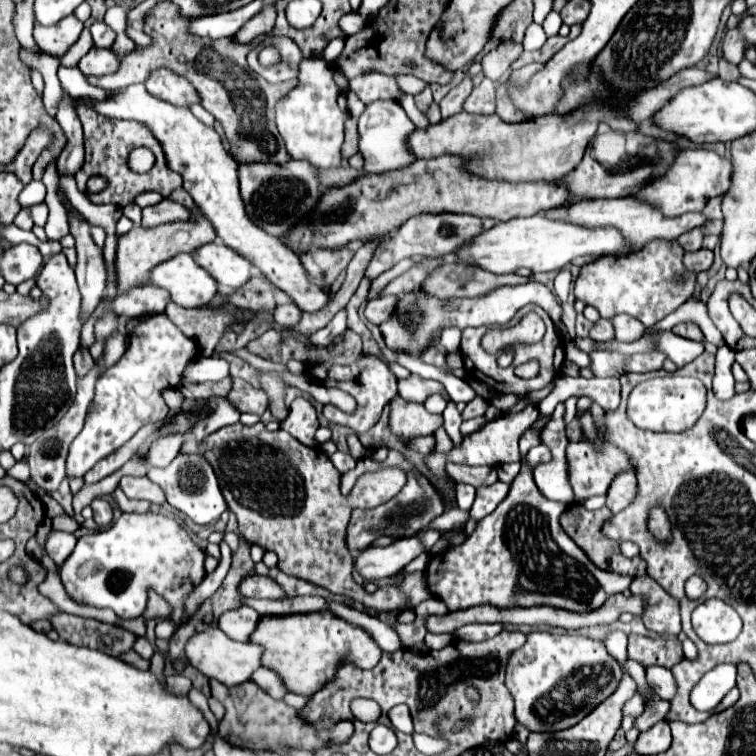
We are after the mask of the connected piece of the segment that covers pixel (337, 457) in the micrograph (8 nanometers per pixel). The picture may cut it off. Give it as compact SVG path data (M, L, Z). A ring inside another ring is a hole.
M337 451L335 455L331 455L331 461L333 461L333 465L335 465L341 473L351 471L351 469L355 467L355 463L357 463L349 453L341 453L341 451Z

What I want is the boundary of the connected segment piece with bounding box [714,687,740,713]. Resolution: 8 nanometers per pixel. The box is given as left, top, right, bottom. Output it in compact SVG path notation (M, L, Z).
M734 687L727 695L723 698L717 707L714 709L714 713L719 713L731 706L733 706L740 697L740 693L737 687Z

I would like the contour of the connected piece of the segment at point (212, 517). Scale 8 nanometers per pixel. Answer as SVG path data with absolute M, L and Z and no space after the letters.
M179 453L167 467L149 469L147 477L165 491L167 503L171 507L185 513L189 519L193 519L199 525L211 525L221 517L223 511L227 511L227 503L221 495L217 475L215 475L213 467L209 467L209 461L203 455Z

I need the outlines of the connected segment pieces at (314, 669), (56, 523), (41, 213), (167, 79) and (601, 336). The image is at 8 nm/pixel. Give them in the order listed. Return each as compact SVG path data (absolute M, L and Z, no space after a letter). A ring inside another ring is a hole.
M329 611L271 617L265 615L259 619L255 631L249 635L249 641L263 647L261 665L275 671L289 693L297 693L303 697L313 695L327 681L331 681L343 659L353 661L363 669L375 667L381 659L381 649L369 637L369 633Z
M64 514L52 519L52 528L68 533L74 533L79 528L79 524L73 518Z
M41 203L41 205L33 205L33 207L29 207L29 215L31 215L31 219L33 219L35 225L43 227L43 225L47 223L47 205Z
M169 69L153 71L151 79L147 81L147 91L153 97L159 97L159 99L179 105L179 107L189 107L189 105L201 101L197 91L193 91L193 85L185 77L173 73Z
M599 319L599 321L593 325L589 337L595 339L595 341L611 341L611 339L615 339L615 331L613 331L611 321Z

